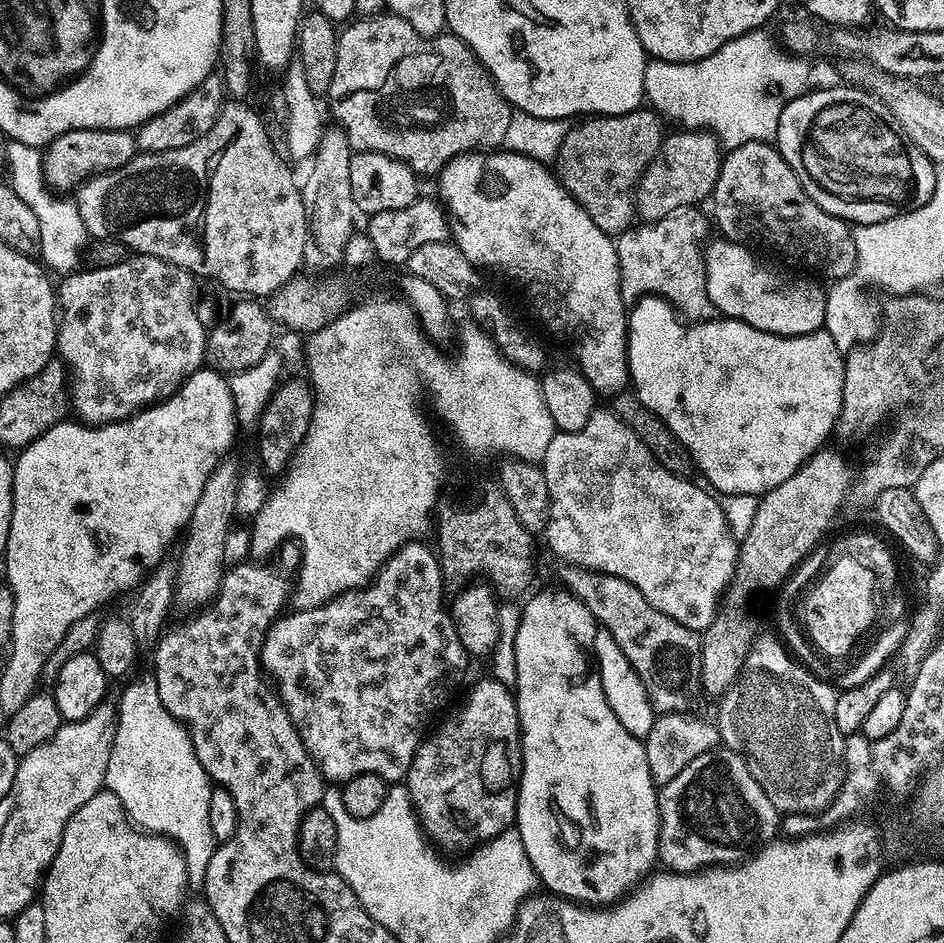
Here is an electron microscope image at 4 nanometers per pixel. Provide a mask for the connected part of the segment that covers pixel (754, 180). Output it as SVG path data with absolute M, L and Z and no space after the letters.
M751 140L723 153L718 182L710 197L711 204L711 219L715 226L717 224L720 227L719 235L725 240L733 240L735 244L745 246L761 244L762 247L769 248L772 252L781 252L832 280L840 280L848 275L851 277L855 273L856 251L848 221L822 210L822 206L818 206L818 202L814 202L810 194L806 194L798 174L794 174L792 167L782 158L780 149L771 143Z

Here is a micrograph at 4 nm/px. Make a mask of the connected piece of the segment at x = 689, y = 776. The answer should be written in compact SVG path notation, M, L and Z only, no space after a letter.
M723 746L698 754L686 770L674 774L670 782L662 785L658 799L658 860L665 869L673 872L696 872L707 866L726 866L739 861L740 852L747 853L761 842L777 839L776 827L782 820L781 813L750 774L748 761L740 753Z

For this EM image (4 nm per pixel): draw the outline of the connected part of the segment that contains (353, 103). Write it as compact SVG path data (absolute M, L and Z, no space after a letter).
M391 14L356 18L348 26L349 28L345 32L343 29L338 36L338 62L334 66L334 82L330 82L330 90L326 93L326 100L330 105L331 115L333 112L339 119L337 121L349 136L349 142L355 151L381 152L387 156L395 157L396 160L403 161L404 164L409 164L413 172L421 177L435 177L440 169L455 156L460 156L464 152L492 150L503 145L506 129L510 126L510 118L514 109L508 103L508 99L498 90L498 86L492 80L492 75L484 69L484 63L458 37L451 34L423 36L418 34L418 30L414 30L414 26L410 26L410 22Z

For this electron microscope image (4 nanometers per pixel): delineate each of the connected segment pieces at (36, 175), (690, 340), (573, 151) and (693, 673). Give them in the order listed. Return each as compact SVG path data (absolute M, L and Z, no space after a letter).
M8 140L6 146L8 146L8 179L6 180L14 194L18 198L22 198L38 218L41 230L39 255L44 256L43 263L53 273L56 271L60 272L59 274L71 274L77 271L79 264L76 263L80 260L80 250L85 249L84 240L89 239L89 234L84 228L82 214L78 210L75 199L68 198L65 199L68 200L65 204L60 204L61 197L56 195L45 183L44 157L41 149L26 146L17 140Z
M641 296L635 304L631 305L628 312L628 375L631 387L636 397L641 400L649 410L690 450L693 465L709 480L717 493L725 496L734 494L750 494L757 498L765 492L774 490L774 486L782 486L790 474L794 474L815 452L820 451L829 443L828 435L831 437L836 431L836 422L840 419L842 410L842 394L844 393L844 361L845 353L834 346L834 338L826 331L811 332L801 336L775 336L773 332L763 332L754 326L750 326L741 320L729 320L717 318L703 322L681 322L678 313L667 300L661 296Z
M641 106L621 116L597 116L585 119L577 126L569 127L566 138L560 147L558 157L558 179L573 198L580 203L582 210L594 218L594 226L610 237L621 236L634 224L634 193L640 175L651 160L657 159L660 143L666 135L665 121L659 112L648 106Z
M579 566L567 570L569 572L565 574L563 583L584 602L597 625L614 634L614 640L618 646L622 646L622 654L630 658L630 666L638 678L642 678L642 686L646 686L646 694L657 713L687 713L696 695L702 692L701 633L682 626L682 622L650 606L644 595L622 578Z

